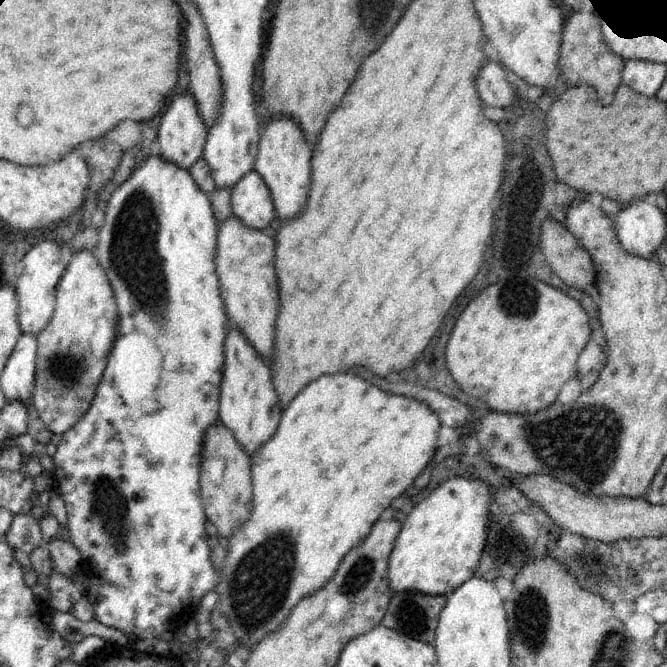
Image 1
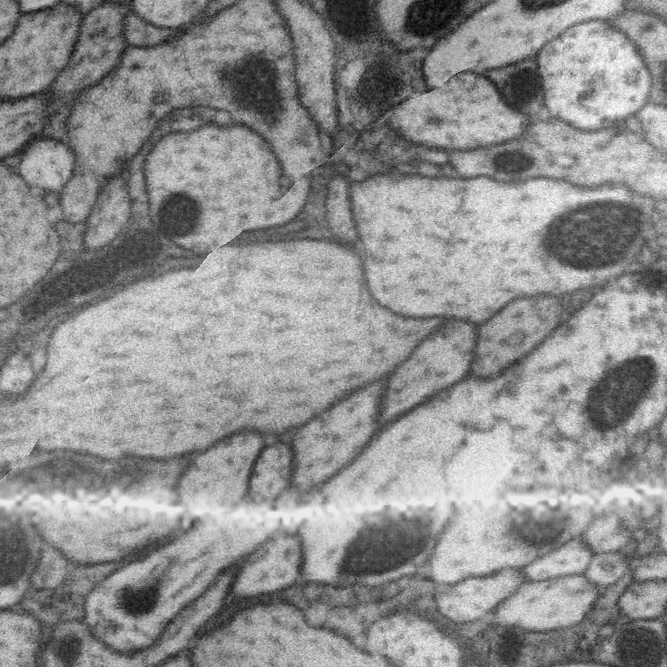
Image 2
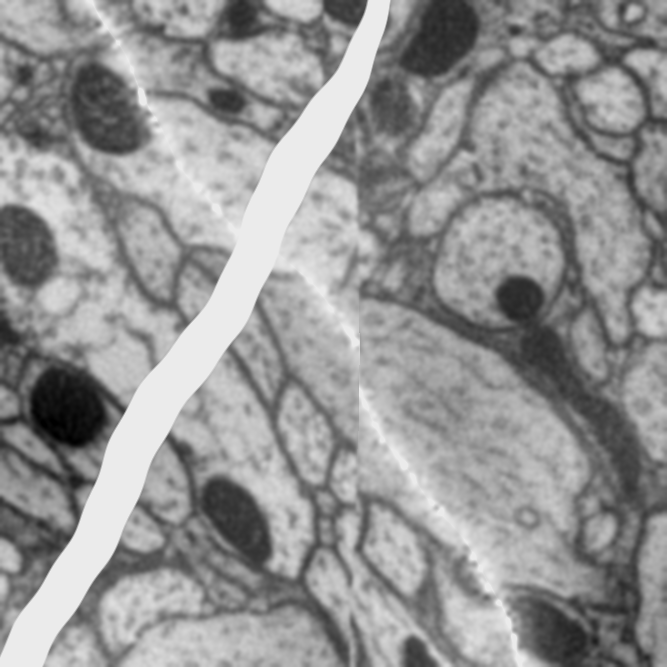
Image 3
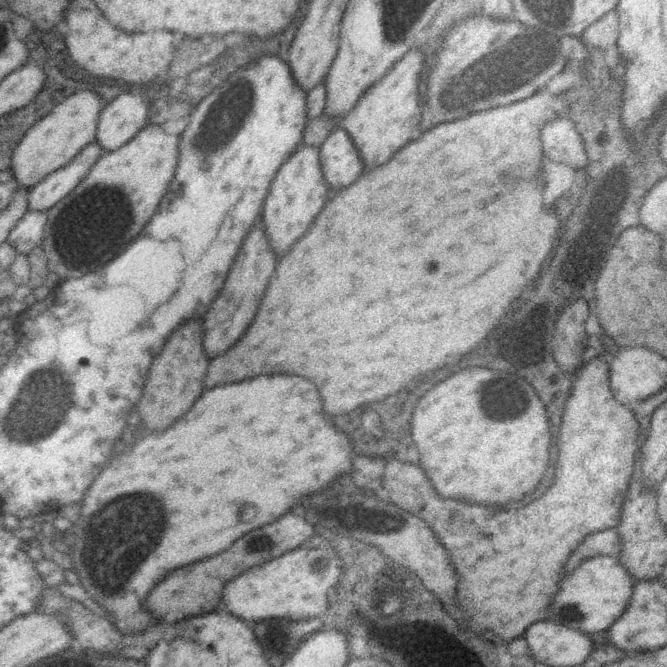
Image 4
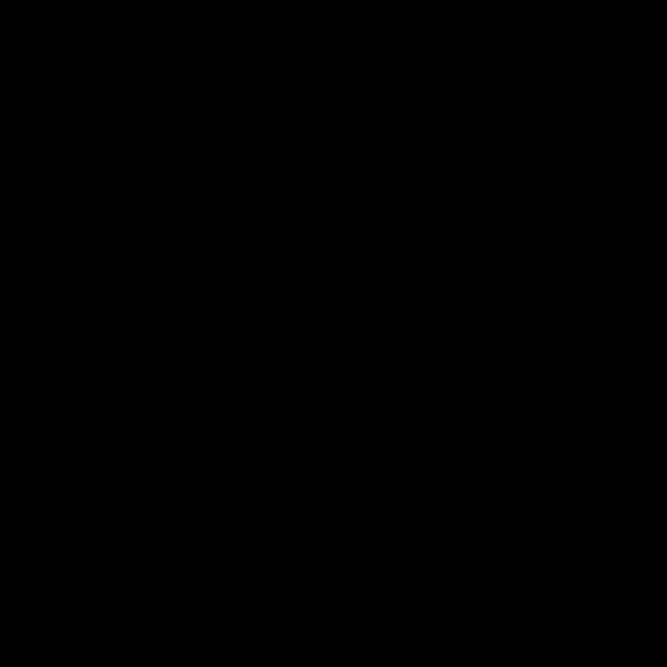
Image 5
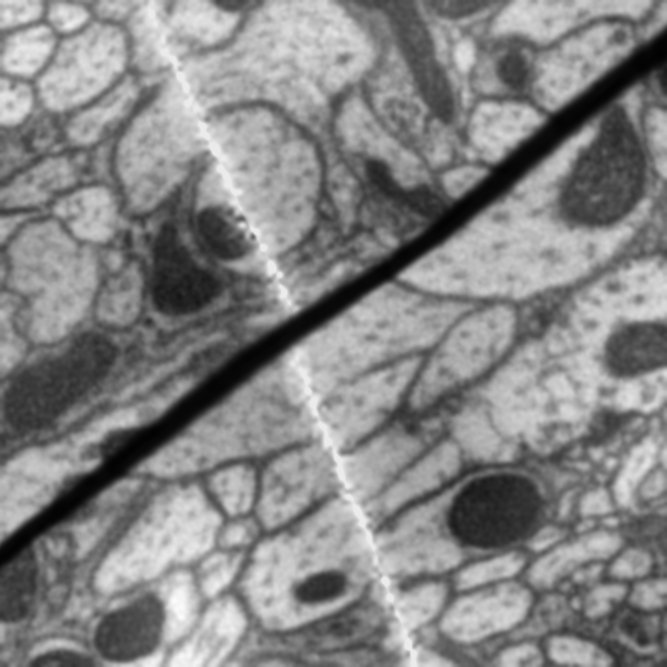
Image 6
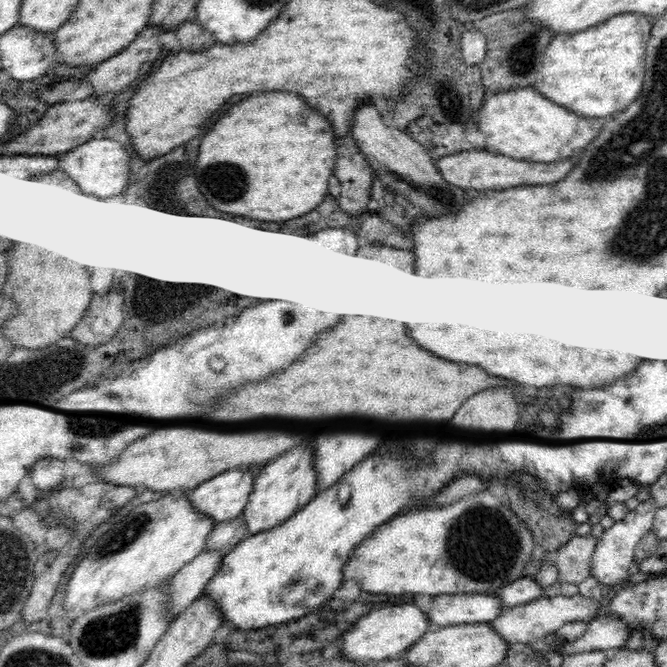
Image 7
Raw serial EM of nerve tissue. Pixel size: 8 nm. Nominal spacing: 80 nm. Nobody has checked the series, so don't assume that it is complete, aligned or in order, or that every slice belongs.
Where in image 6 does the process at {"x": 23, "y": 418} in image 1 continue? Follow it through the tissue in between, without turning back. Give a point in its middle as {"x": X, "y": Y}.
{"x": 545, "y": 537}

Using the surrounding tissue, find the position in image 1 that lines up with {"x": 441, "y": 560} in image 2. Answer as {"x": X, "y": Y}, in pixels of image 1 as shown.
{"x": 91, "y": 262}

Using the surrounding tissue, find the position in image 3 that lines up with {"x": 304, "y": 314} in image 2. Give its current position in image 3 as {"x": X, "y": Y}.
{"x": 382, "y": 376}

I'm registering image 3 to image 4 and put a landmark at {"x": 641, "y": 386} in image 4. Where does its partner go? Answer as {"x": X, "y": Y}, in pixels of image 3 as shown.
{"x": 653, "y": 302}

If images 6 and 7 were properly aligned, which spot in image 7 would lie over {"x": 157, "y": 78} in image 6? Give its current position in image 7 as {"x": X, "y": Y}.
{"x": 165, "y": 43}

